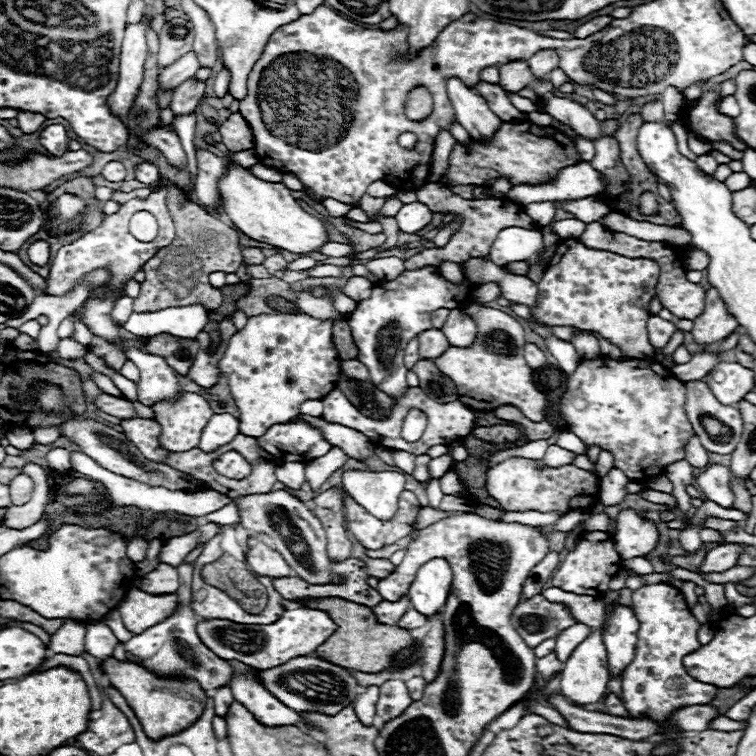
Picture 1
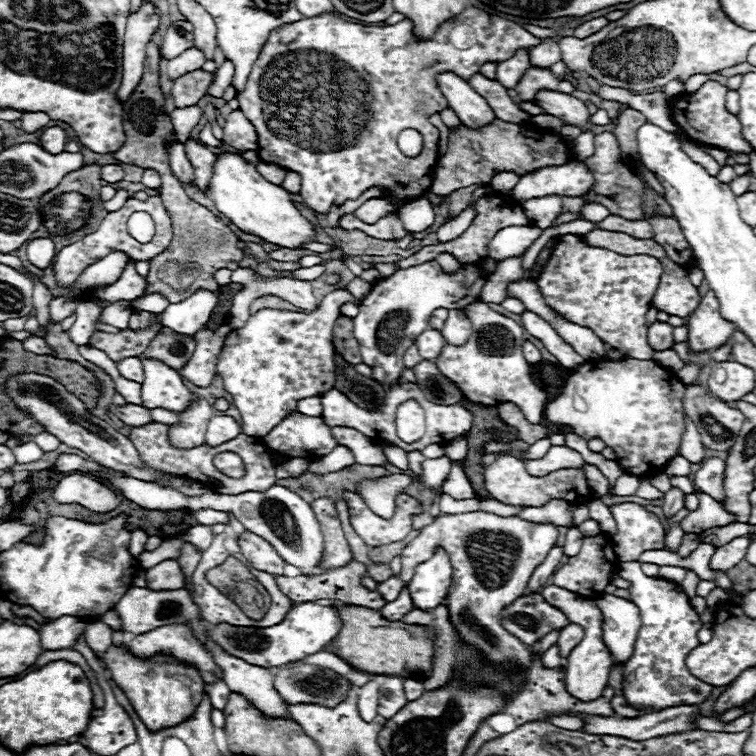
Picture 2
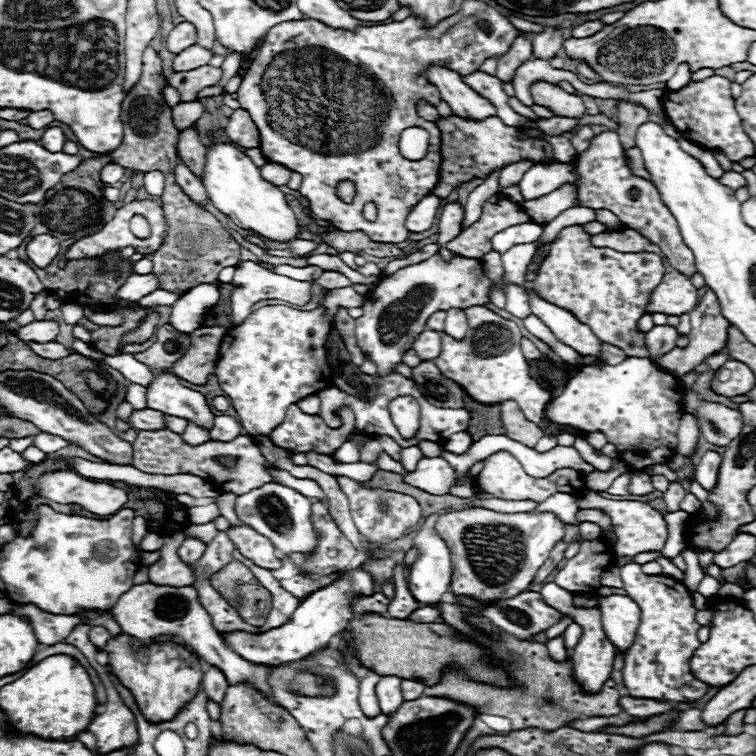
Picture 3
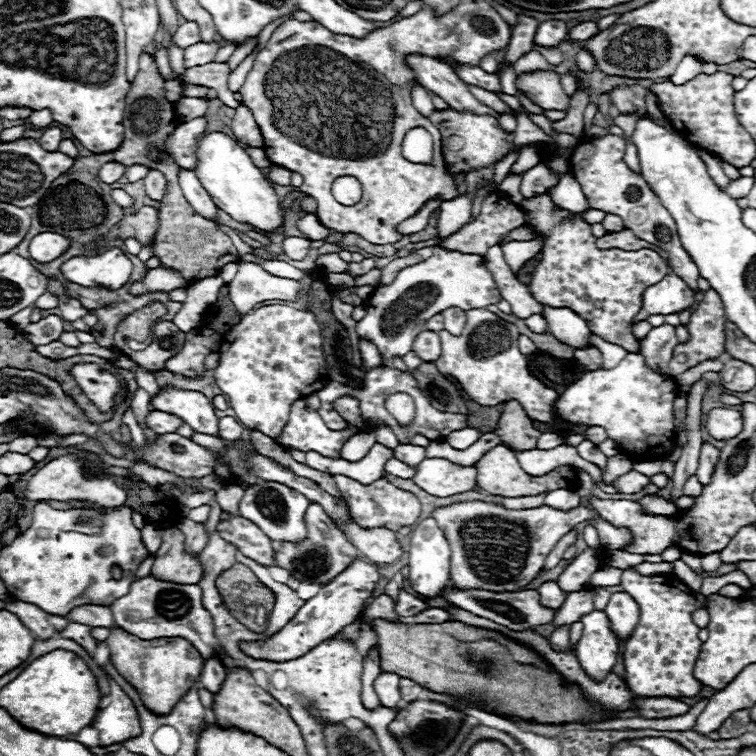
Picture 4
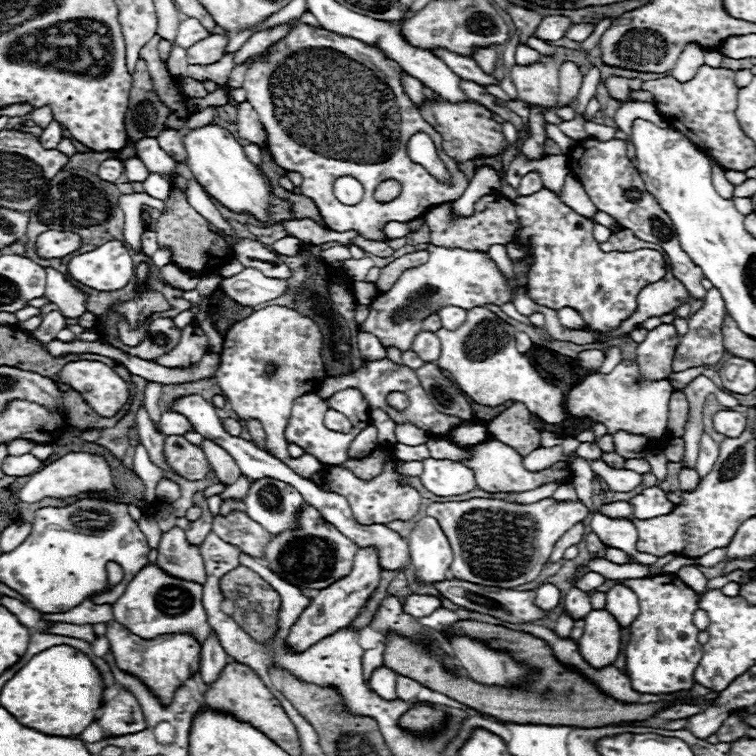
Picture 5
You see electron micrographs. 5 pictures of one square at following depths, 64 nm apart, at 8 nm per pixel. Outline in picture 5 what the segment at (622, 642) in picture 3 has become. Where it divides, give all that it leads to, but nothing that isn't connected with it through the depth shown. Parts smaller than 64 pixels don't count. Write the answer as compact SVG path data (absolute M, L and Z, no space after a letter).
M616 584L612 590L606 592L605 609L616 618L620 628L630 628L630 624L638 618L640 612L636 594L622 584Z

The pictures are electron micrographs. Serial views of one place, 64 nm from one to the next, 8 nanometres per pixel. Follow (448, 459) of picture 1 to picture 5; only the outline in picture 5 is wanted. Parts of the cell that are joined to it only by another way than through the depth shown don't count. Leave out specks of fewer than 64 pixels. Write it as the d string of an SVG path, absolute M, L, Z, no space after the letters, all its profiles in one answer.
M426 458L422 464L424 472L418 478L422 486L436 496L456 496L476 488L474 472L460 462Z

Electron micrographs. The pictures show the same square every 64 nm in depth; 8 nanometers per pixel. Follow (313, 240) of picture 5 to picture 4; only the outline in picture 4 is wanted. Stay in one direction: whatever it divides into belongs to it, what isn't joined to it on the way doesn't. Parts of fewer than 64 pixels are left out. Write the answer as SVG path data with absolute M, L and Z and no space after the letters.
M306 214L300 222L298 222L298 230L306 234L308 240L324 240L330 230L326 226L320 224L320 220L314 214Z

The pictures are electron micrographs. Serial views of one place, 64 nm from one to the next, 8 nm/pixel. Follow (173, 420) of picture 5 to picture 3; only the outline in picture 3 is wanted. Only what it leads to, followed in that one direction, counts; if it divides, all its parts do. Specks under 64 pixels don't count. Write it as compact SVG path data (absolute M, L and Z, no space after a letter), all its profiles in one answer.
M152 408L132 410L130 424L132 424L136 430L144 430L144 428L164 428L164 422L162 422L162 412L152 410Z

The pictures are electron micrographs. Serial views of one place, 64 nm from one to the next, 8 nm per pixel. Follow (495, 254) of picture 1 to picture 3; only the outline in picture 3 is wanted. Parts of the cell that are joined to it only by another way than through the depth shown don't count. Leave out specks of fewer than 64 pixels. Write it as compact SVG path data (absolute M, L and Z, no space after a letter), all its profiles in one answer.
M526 222L526 224L518 224L518 226L510 226L502 232L498 232L492 238L492 250L496 250L498 254L504 254L506 250L510 250L516 244L530 244L536 242L542 236L542 226Z

